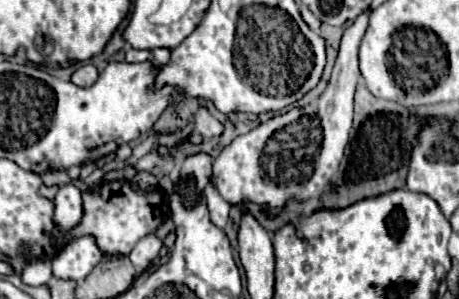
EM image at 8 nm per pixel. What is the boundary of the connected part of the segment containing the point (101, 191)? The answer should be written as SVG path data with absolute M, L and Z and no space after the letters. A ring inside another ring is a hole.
M101 182L101 188L95 186L93 194L83 194L83 222L67 234L67 240L73 240L83 234L93 234L97 246L105 254L129 254L137 240L147 234L153 234L157 226L169 216L169 200L161 190L137 192L129 182ZM165 204L165 214L163 206Z

